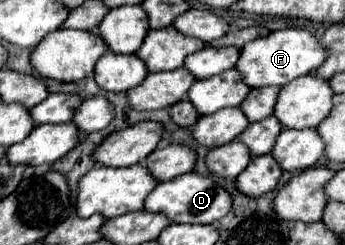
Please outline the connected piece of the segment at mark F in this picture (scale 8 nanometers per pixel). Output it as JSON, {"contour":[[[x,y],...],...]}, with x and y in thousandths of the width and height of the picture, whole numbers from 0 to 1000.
{"contour":[[[814,118],[791,127],[745,167],[728,167],[699,200],[699,241],[687,257],[687,290],[710,314],[710,339],[728,355],[768,355],[768,347],[832,347],[849,322],[919,282],[954,200],[925,176],[925,159],[896,135],[890,118]]]}

